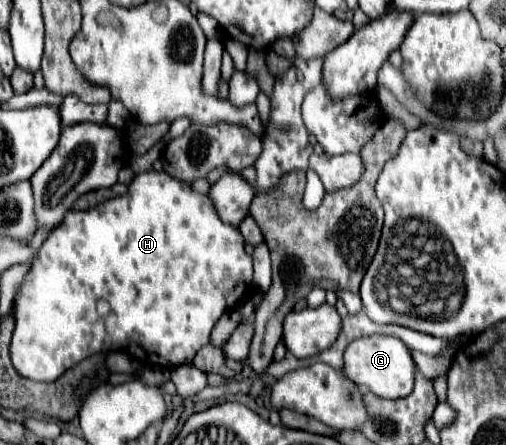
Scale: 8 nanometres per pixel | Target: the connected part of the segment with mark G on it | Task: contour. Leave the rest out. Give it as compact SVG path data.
M371 335L355 339L345 349L345 375L353 379L359 387L367 387L379 397L385 399L399 399L413 391L413 377L415 377L415 361L407 345L391 335Z

